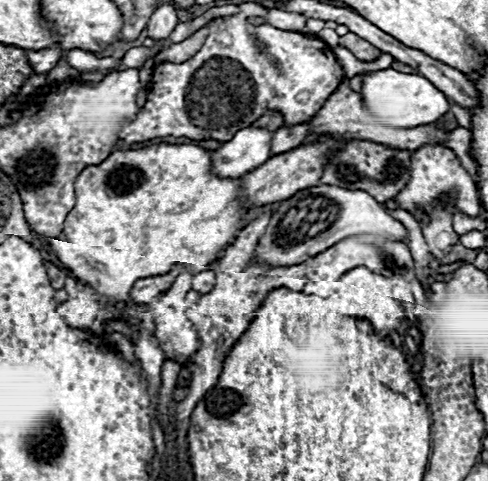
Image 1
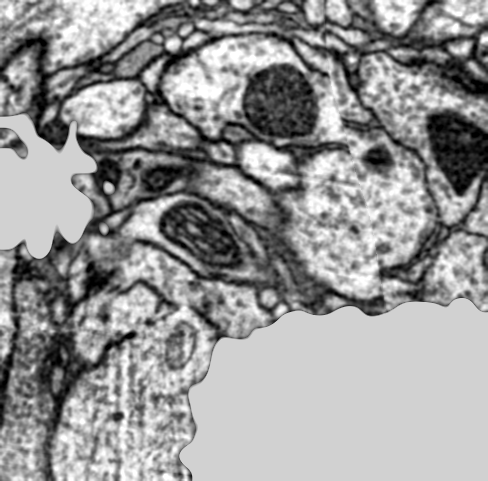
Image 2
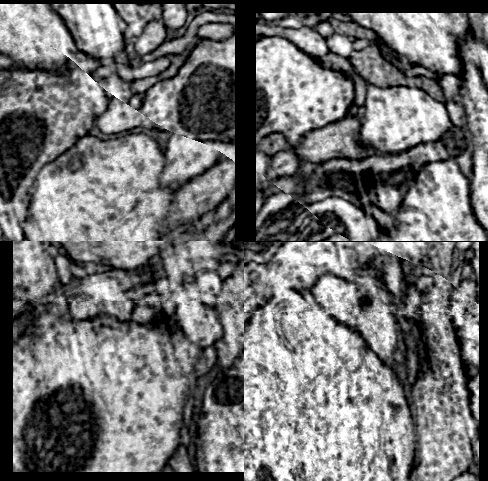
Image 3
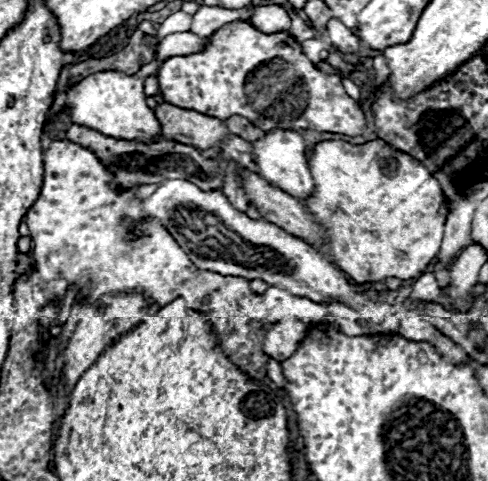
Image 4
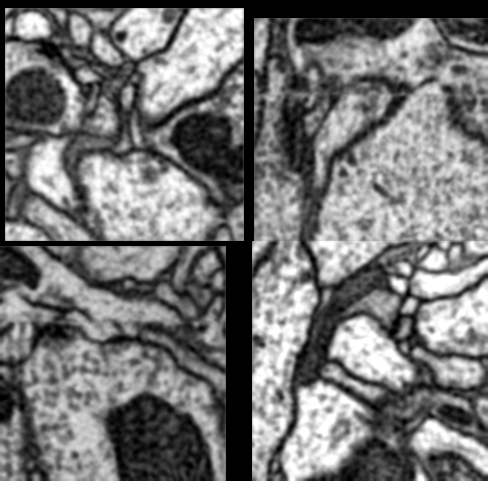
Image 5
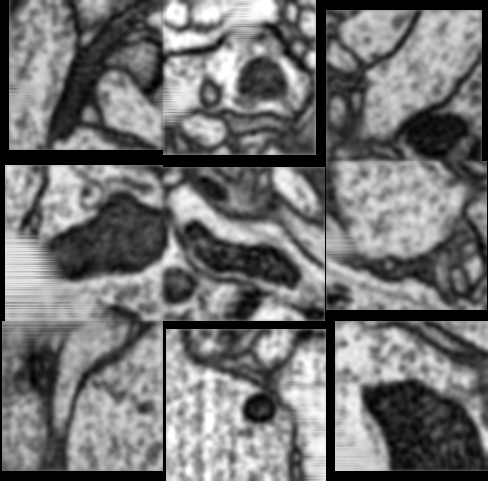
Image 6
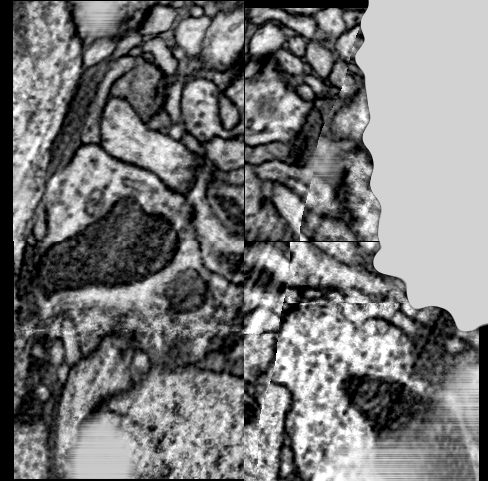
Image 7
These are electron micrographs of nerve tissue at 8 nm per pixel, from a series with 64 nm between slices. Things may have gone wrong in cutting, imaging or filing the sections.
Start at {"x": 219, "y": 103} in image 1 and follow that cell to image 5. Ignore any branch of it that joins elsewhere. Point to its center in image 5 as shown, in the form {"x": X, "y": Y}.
{"x": 22, "y": 85}

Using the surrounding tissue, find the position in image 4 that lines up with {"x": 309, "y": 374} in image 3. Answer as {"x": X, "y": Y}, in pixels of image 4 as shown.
{"x": 157, "y": 379}

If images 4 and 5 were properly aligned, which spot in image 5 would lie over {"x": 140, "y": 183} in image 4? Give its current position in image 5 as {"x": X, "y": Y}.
{"x": 391, "y": 423}

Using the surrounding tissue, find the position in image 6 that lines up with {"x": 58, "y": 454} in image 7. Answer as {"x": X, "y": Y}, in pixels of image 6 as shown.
{"x": 50, "y": 430}

